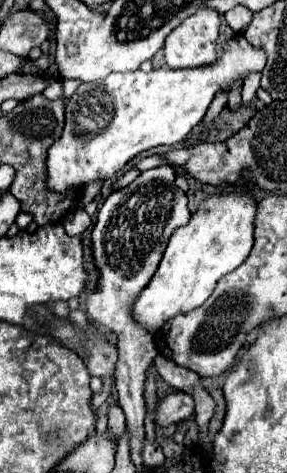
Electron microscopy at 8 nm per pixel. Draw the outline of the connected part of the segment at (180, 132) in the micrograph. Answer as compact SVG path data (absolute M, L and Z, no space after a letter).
M239 34L227 42L225 54L211 66L187 68L187 70L159 68L159 70L151 70L149 74L135 70L125 74L111 74L95 84L87 84L87 82L79 84L75 94L65 102L65 128L61 132L61 138L53 142L47 154L47 180L45 180L47 188L51 188L51 192L57 194L67 194L71 188L81 188L97 180L105 182L113 178L139 152L163 144L173 146L181 142L203 120L211 100L215 98L215 92L231 90L237 78L245 78L253 70L259 72L263 70L263 52L251 48L251 44L247 44L247 40Z

